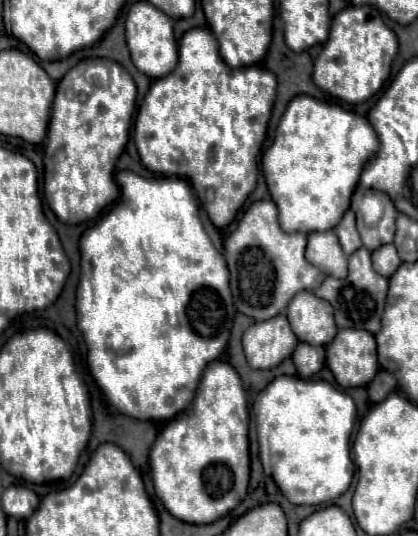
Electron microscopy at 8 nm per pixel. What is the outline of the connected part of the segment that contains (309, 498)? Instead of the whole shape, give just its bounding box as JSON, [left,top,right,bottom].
[254,377,356,505]

